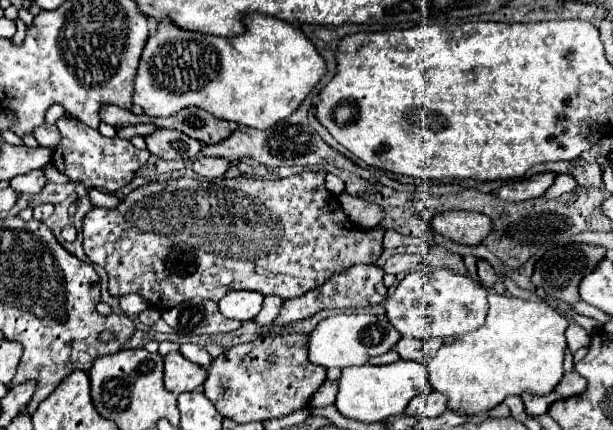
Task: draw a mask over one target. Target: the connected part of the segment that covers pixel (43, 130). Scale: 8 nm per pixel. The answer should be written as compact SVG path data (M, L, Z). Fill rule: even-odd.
M51 105L51 109L47 109L45 121L33 131L33 137L37 139L39 145L45 147L55 147L59 143L59 129L57 129L57 119L65 115L65 109L61 105Z

